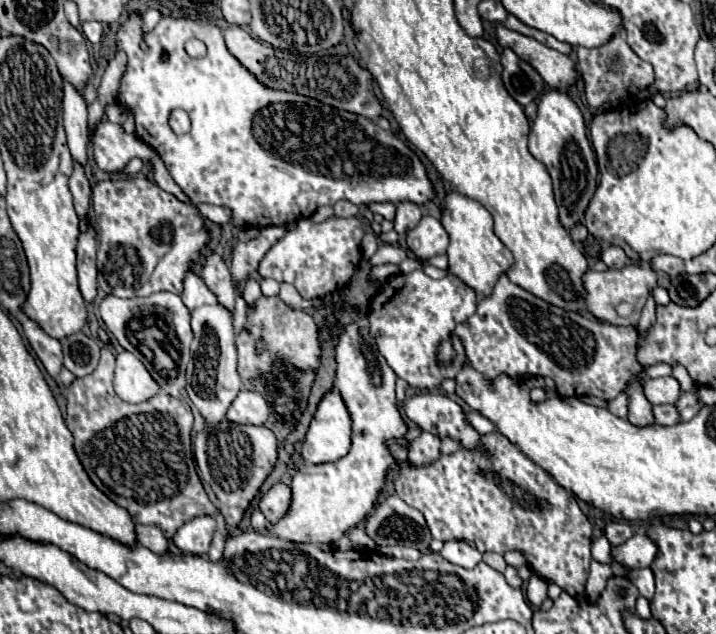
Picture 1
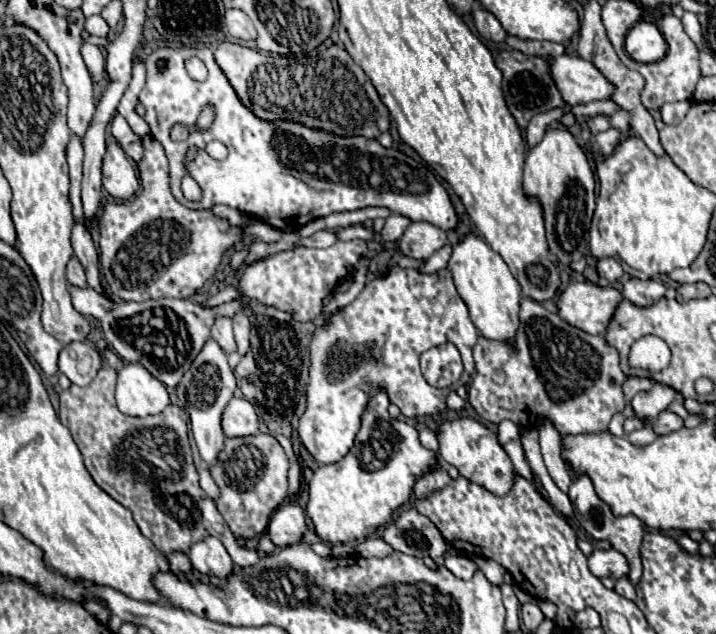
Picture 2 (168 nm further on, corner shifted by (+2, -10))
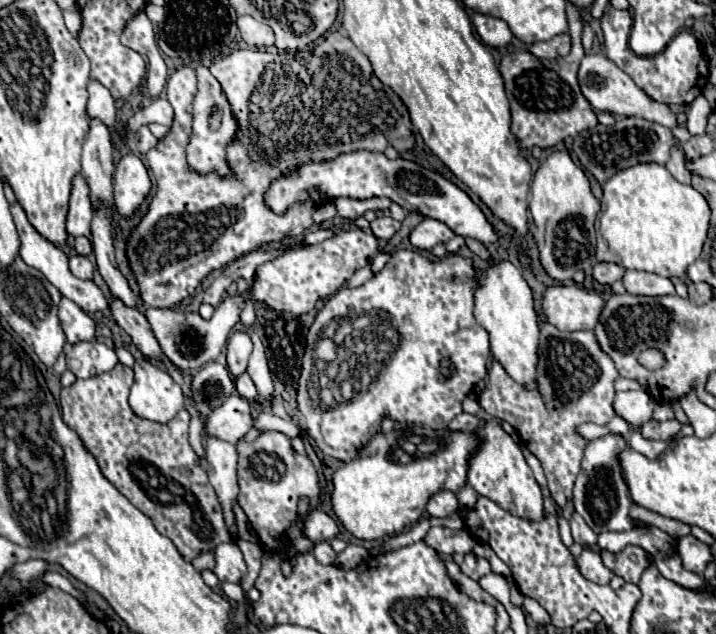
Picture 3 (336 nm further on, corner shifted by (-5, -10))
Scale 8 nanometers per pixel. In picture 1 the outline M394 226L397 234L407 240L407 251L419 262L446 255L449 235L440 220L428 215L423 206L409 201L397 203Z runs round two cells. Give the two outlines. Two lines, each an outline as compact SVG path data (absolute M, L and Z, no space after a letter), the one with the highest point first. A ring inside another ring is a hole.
M403 201L397 203L394 230L400 237L406 236L409 230L416 228L425 214L423 206L414 204L413 202Z
M428 215L421 218L419 224L404 236L405 248L419 262L429 261L430 258L446 255L450 244L449 235L441 225L440 220Z

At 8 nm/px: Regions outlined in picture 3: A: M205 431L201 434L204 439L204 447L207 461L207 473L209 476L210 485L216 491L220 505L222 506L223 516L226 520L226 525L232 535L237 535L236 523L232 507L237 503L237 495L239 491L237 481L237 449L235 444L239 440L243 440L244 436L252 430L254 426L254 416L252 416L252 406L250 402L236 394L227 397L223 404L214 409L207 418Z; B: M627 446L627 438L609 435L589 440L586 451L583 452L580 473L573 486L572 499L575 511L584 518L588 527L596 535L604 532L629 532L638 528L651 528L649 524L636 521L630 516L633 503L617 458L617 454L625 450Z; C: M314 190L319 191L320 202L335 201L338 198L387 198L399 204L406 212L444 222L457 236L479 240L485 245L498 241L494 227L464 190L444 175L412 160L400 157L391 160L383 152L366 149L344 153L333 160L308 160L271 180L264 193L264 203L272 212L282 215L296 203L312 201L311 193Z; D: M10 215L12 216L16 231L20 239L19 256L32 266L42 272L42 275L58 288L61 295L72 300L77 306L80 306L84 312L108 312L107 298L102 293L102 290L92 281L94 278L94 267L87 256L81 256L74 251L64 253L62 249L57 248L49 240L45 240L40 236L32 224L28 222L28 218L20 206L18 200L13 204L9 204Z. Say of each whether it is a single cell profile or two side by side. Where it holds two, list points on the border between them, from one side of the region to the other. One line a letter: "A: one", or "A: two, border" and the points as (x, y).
A: two, border (204, 431), (229, 441), (234, 445)
B: one
C: one
D: two, border (69, 254), (69, 269), (78, 278), (91, 279)

